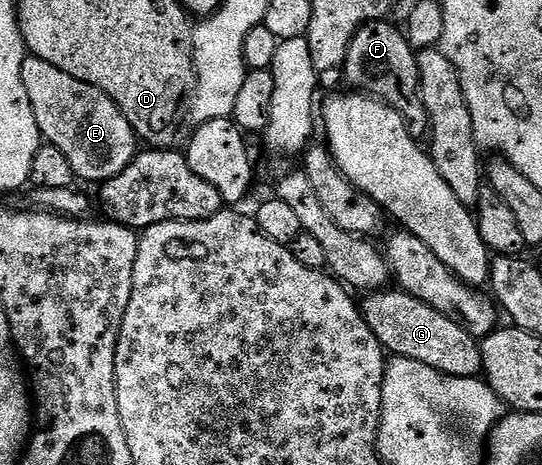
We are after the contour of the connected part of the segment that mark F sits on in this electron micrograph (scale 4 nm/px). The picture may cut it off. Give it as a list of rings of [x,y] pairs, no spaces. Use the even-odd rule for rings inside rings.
[[[388,19],[373,20],[364,24],[353,36],[353,41],[347,52],[343,75],[357,94],[368,94],[374,98],[383,97],[386,104],[405,117],[409,131],[414,137],[426,135],[429,127],[429,116],[417,93],[419,86],[419,70],[417,69],[417,52],[409,44],[404,31]]]

